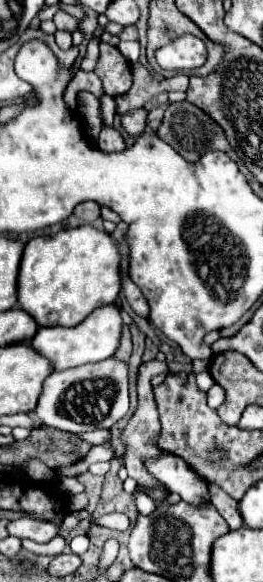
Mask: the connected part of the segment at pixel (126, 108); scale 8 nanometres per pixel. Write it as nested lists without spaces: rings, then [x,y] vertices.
[[[137,62],[137,64],[133,64],[133,86],[131,86],[131,90],[125,92],[125,96],[115,98],[117,114],[125,114],[131,110],[143,108],[153,96],[157,96],[169,88],[185,92],[187,82],[189,82],[189,76],[185,76],[185,74],[179,74],[179,76],[173,76],[171,80],[159,82],[149,74],[149,70],[141,62]]]

